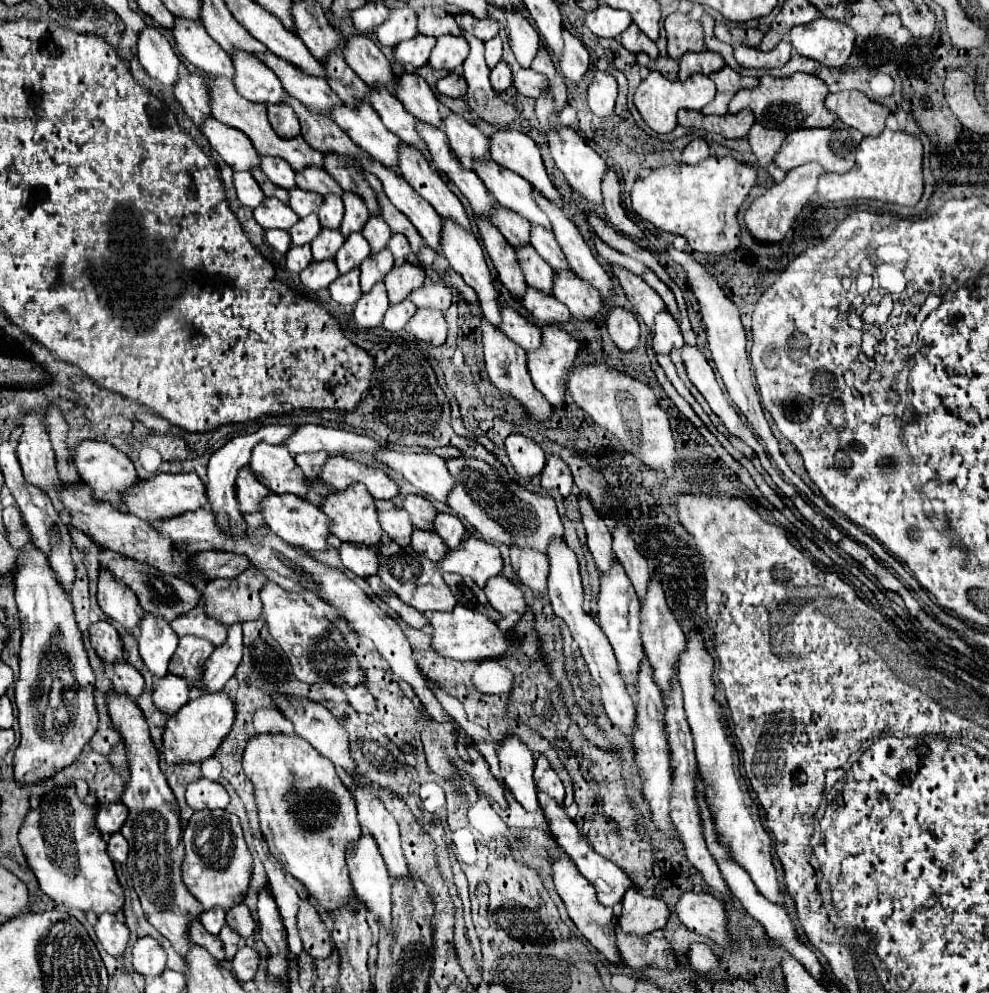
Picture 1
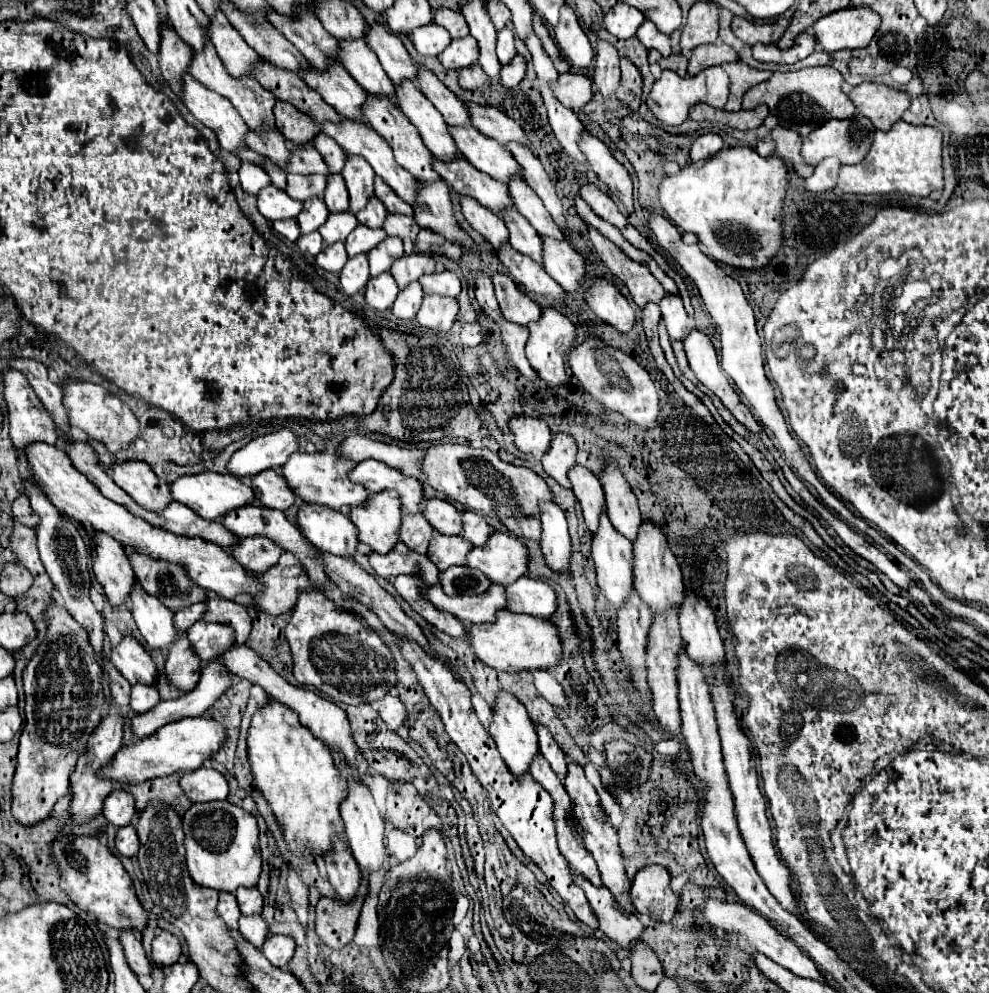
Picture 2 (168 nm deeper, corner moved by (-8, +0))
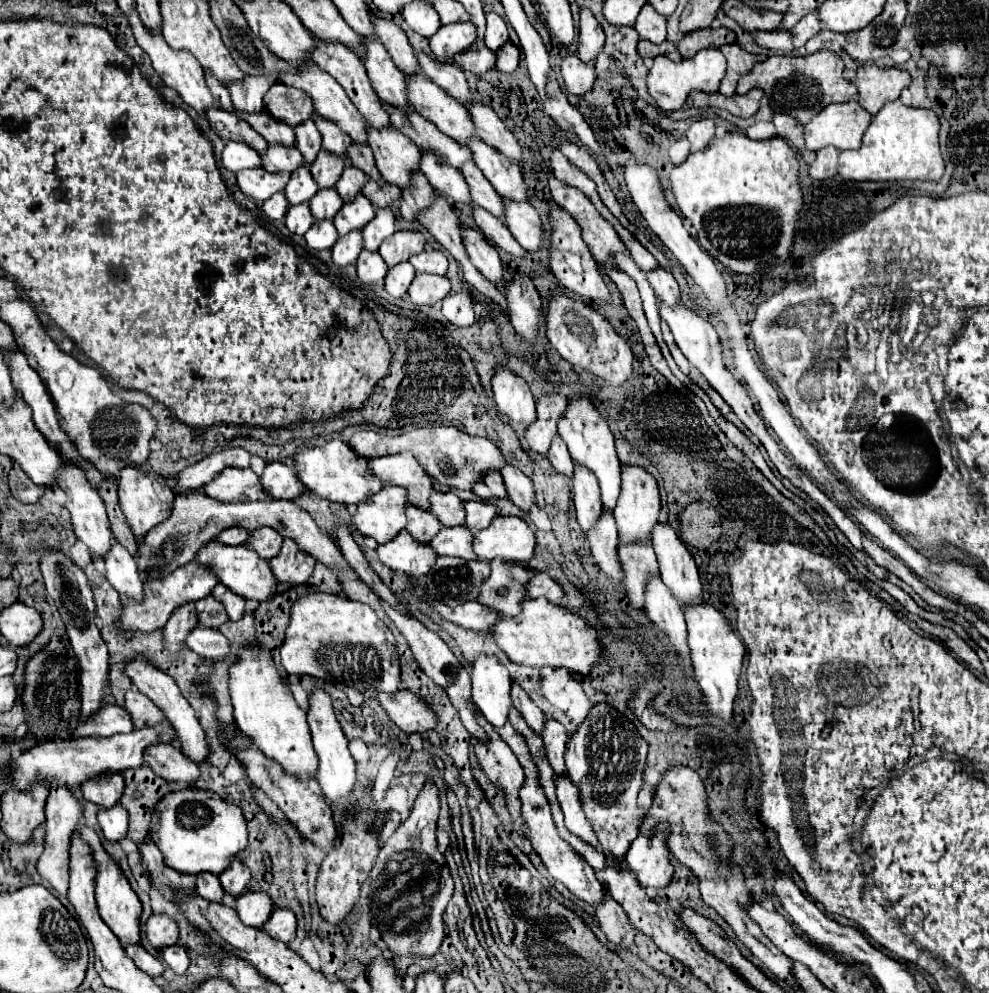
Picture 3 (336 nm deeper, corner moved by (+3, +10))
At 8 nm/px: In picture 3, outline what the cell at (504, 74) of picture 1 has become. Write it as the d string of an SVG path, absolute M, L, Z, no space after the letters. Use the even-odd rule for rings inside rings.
M512 41L504 43L504 45L496 51L496 57L498 57L496 69L498 69L498 71L504 71L504 73L512 73L512 71L518 67L518 63L520 63L520 51L518 51L518 47L516 47Z

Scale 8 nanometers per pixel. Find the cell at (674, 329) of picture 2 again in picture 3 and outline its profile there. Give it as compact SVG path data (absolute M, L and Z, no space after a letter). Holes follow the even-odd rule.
M662 267L648 273L648 281L656 293L656 297L666 305L678 305L680 303L680 289L670 271L664 271Z

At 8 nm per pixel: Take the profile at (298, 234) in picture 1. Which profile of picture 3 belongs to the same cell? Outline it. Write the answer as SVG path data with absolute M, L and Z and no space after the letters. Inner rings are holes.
M300 167L300 169L294 169L290 173L290 181L286 185L286 197L288 197L288 203L290 205L298 205L298 203L304 203L304 201L310 201L312 195L316 193L318 185L316 181L312 179L310 175L310 169L308 167Z

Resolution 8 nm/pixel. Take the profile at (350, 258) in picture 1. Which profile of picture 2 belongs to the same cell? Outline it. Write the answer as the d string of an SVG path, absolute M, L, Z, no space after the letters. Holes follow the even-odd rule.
M357 225L351 235L347 237L345 241L345 247L347 247L347 255L349 257L355 257L355 255L361 255L361 253L369 253L373 247L377 247L383 239L387 237L387 233L383 229L371 229L371 227L363 227L363 225Z

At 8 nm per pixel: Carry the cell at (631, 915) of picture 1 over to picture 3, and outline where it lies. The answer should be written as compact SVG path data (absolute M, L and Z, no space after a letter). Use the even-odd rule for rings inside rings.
M660 823L652 837L638 835L626 853L628 869L636 871L636 879L644 889L664 889L674 873L670 853L666 847L668 825Z

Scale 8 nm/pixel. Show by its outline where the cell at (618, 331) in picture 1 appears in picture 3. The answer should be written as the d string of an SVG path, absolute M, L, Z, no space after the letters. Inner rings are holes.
M554 205L550 209L548 221L550 221L550 227L552 227L552 239L550 239L548 255L550 255L550 271L554 273L554 277L566 289L580 295L584 301L606 301L608 295L610 295L608 287L602 279L602 273L600 273L596 259L592 257L588 245L582 241L582 231L576 225L576 221L572 219L572 215L568 211L564 211L562 207Z

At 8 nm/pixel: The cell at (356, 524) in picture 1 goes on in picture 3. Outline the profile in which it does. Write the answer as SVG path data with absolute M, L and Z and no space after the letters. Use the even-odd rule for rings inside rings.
M384 485L384 489L368 501L358 503L354 515L354 529L366 537L374 537L378 543L388 543L396 533L406 527L406 505L408 491L402 487Z

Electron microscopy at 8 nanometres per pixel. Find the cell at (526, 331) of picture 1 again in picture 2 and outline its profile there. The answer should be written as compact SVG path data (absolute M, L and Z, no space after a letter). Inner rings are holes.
M493 275L495 295L501 307L501 313L507 321L513 321L517 325L529 325L531 321L539 321L541 307L523 291L517 289L511 277L507 275Z

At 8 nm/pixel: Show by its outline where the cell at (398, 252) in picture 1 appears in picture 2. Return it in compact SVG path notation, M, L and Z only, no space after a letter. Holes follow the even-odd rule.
M387 215L383 229L387 231L387 235L411 239L411 241L415 241L419 233L419 225L415 223L415 219L405 217L405 215Z

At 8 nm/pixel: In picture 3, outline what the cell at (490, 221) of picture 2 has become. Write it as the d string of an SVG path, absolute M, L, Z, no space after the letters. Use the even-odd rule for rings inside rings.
M422 151L420 171L426 175L430 185L438 193L450 195L450 199L458 201L458 203L466 203L466 205L472 203L470 201L470 191L468 191L468 185L466 185L462 173L458 169L452 169L450 165L442 165L440 157L436 157L434 153L424 153Z

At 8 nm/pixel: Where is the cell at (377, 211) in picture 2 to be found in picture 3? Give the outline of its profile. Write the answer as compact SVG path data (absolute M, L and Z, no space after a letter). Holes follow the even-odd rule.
M348 165L348 167L344 167L344 173L342 173L340 181L336 183L336 191L340 193L340 197L342 197L344 201L352 201L352 199L356 197L356 193L362 191L364 179L368 179L364 171Z

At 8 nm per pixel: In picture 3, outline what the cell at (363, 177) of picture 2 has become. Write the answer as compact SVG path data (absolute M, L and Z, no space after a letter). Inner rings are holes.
M314 117L314 123L322 135L322 147L346 159L346 147L352 143L352 139L346 133L340 133L340 129L332 125L332 121L320 121L320 117Z

